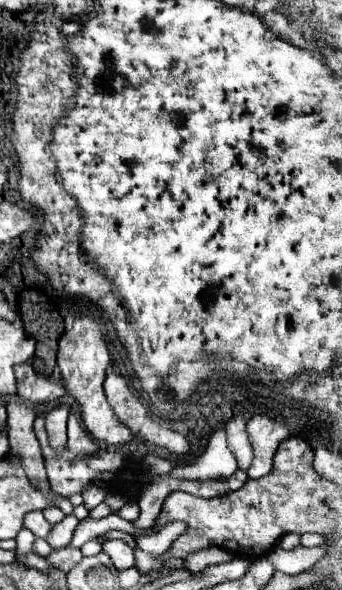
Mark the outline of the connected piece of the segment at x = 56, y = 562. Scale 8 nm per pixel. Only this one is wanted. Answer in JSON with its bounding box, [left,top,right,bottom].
[46,548,82,568]

